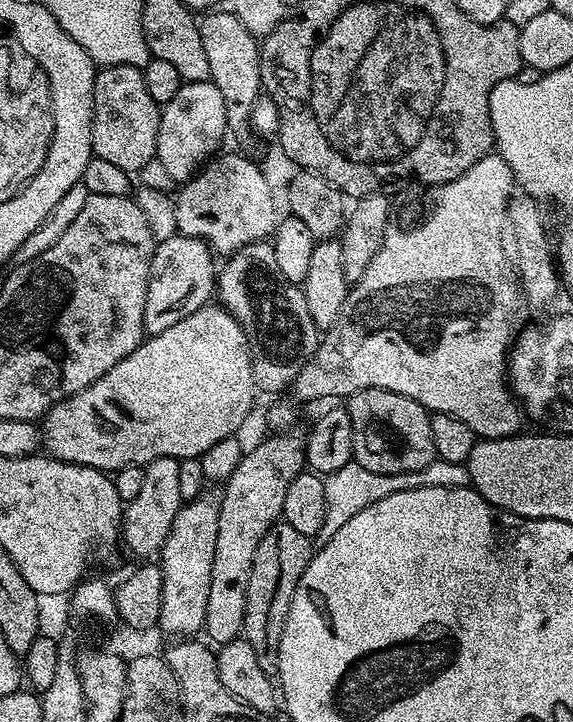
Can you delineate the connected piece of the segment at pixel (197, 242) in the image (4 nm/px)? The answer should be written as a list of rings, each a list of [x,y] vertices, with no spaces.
[[[177,234],[157,243],[150,262],[150,274],[146,286],[144,331],[148,336],[162,334],[162,330],[167,330],[168,327],[182,322],[182,318],[194,314],[194,310],[198,310],[203,304],[209,303],[213,299],[218,279],[218,264],[215,264],[212,259],[214,259],[214,253],[209,248],[207,240],[201,240],[198,236]]]

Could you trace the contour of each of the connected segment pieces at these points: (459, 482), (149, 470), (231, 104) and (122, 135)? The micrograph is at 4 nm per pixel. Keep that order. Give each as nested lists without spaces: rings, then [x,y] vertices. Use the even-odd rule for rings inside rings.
[[[442,459],[433,460],[430,466],[426,466],[417,472],[407,472],[406,474],[374,474],[374,470],[366,470],[366,466],[355,462],[342,466],[342,470],[334,470],[329,476],[323,477],[324,489],[326,490],[326,522],[322,522],[322,530],[319,534],[321,541],[334,538],[354,514],[366,510],[366,506],[374,506],[374,502],[382,502],[392,494],[392,488],[401,490],[414,490],[412,484],[417,488],[433,488],[442,486],[443,488],[466,488],[469,487],[467,467],[458,462],[446,462]]]
[[[160,456],[156,460],[151,460],[148,464],[143,465],[144,477],[142,478],[142,491],[138,498],[127,501],[124,509],[124,518],[122,521],[122,544],[128,547],[136,556],[140,558],[152,558],[159,553],[164,547],[166,538],[170,535],[170,526],[174,526],[174,514],[178,514],[182,503],[182,497],[178,490],[178,470],[180,461],[175,460],[172,456]]]
[[[231,10],[207,13],[205,20],[199,21],[202,47],[206,49],[206,58],[210,61],[210,79],[222,94],[222,102],[226,102],[226,118],[229,129],[249,127],[250,110],[254,110],[254,102],[262,94],[260,82],[260,44],[246,26]]]
[[[125,64],[101,67],[94,78],[92,107],[92,151],[106,162],[114,162],[126,173],[136,174],[139,168],[156,160],[156,143],[161,105],[150,98],[143,71]]]

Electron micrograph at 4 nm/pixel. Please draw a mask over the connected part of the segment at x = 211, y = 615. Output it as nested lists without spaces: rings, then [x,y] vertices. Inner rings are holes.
[[[284,430],[272,434],[257,448],[249,447],[242,462],[238,462],[238,470],[234,470],[223,485],[224,497],[218,514],[218,542],[214,545],[214,570],[210,578],[210,598],[203,627],[213,645],[228,644],[243,633],[246,586],[250,582],[254,550],[258,550],[258,542],[266,530],[270,530],[270,526],[283,517],[290,482],[294,482],[299,472],[305,471],[306,440],[303,435],[295,436],[293,432]]]

